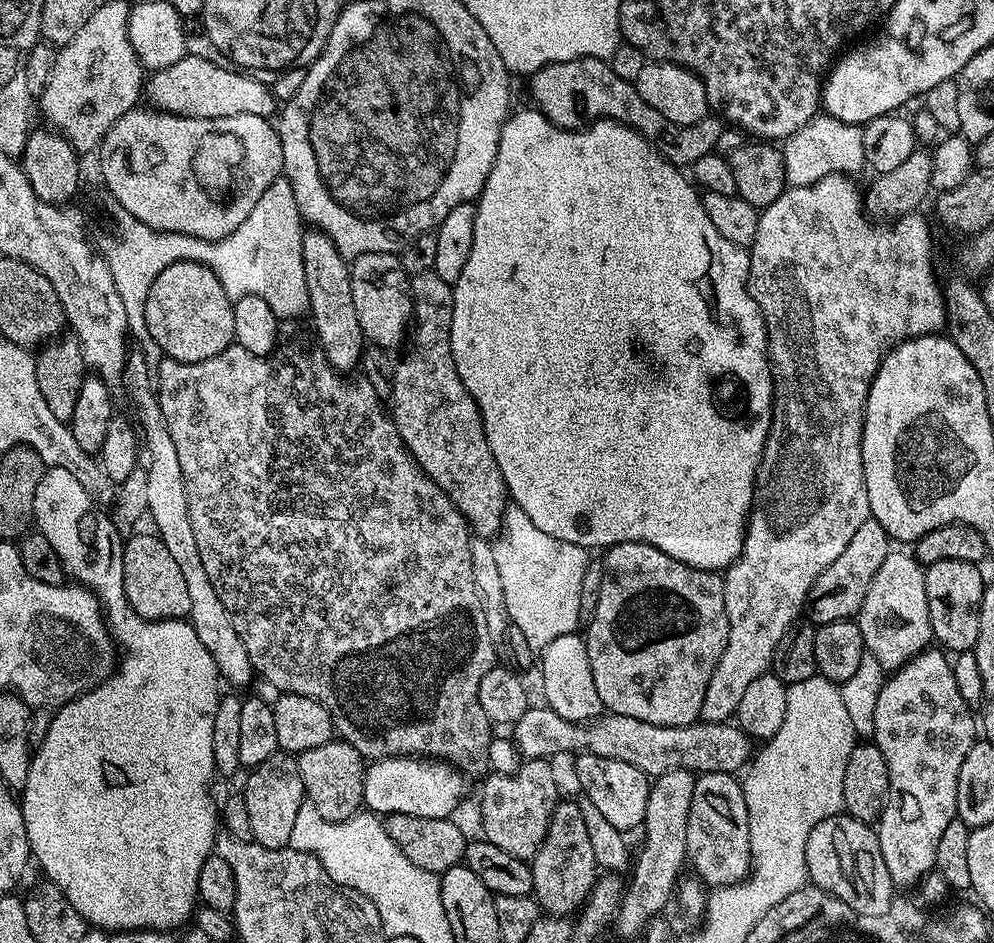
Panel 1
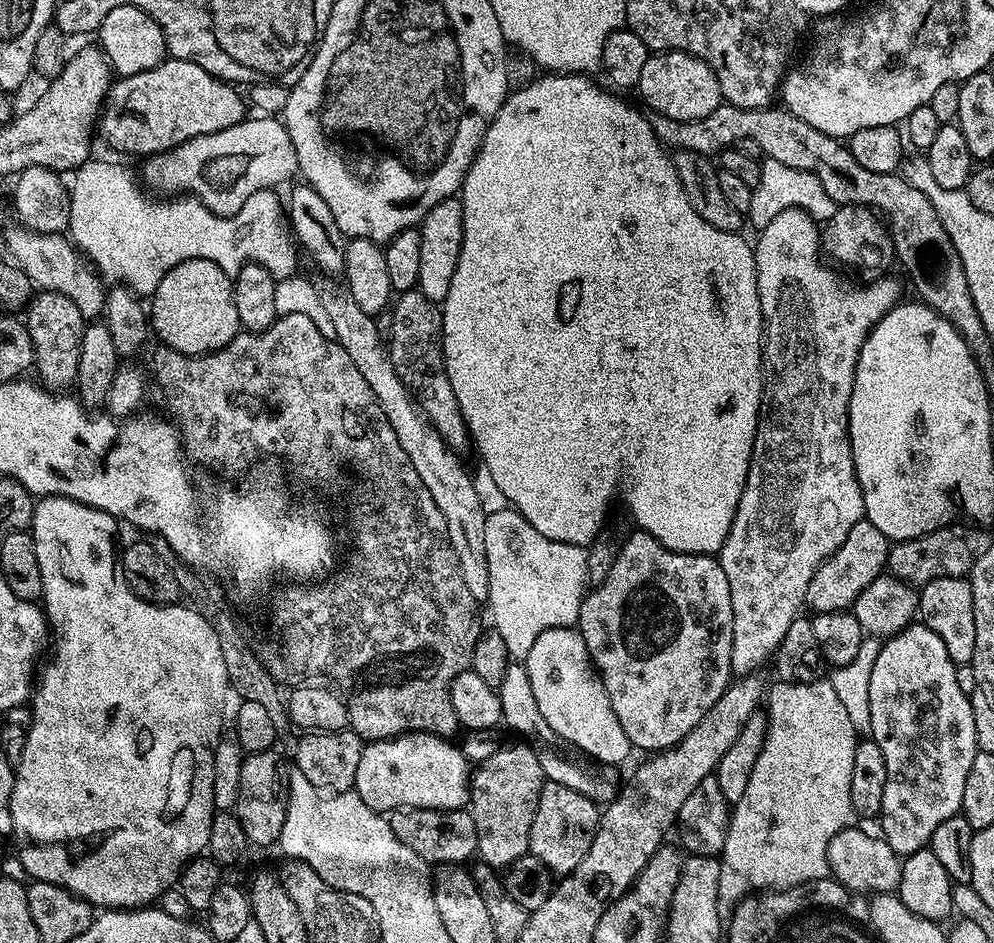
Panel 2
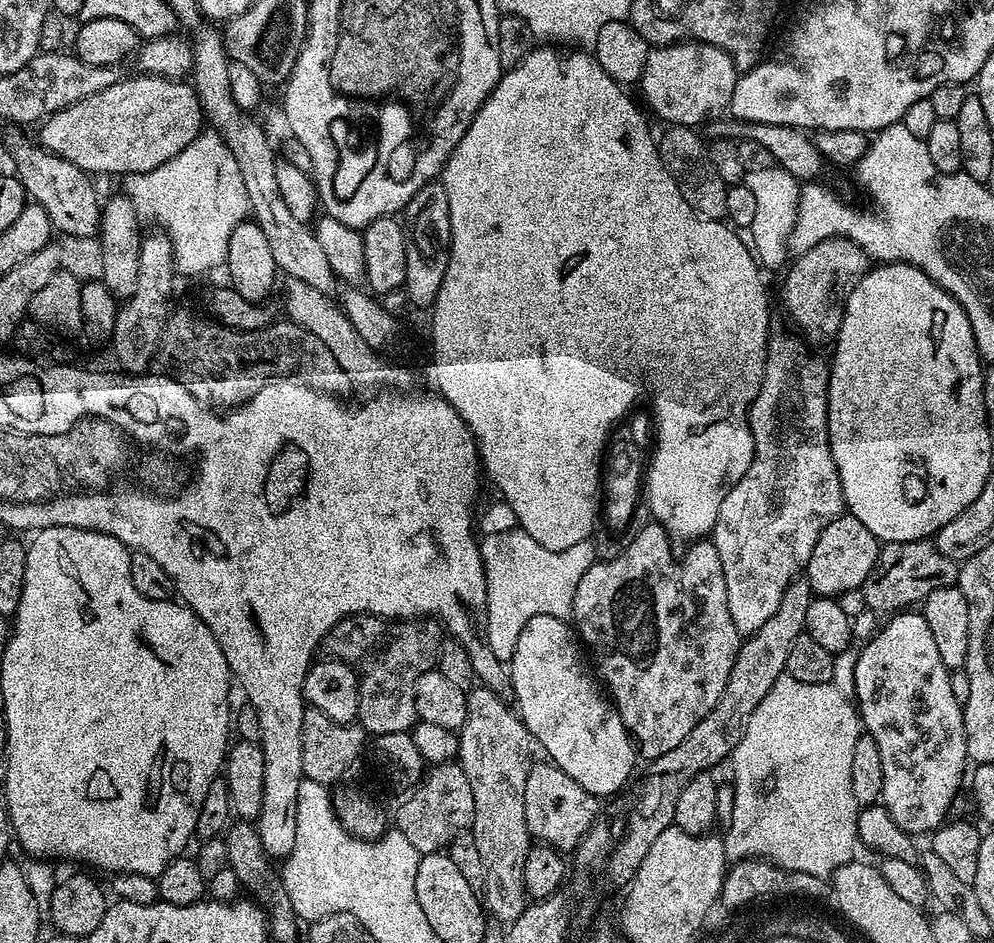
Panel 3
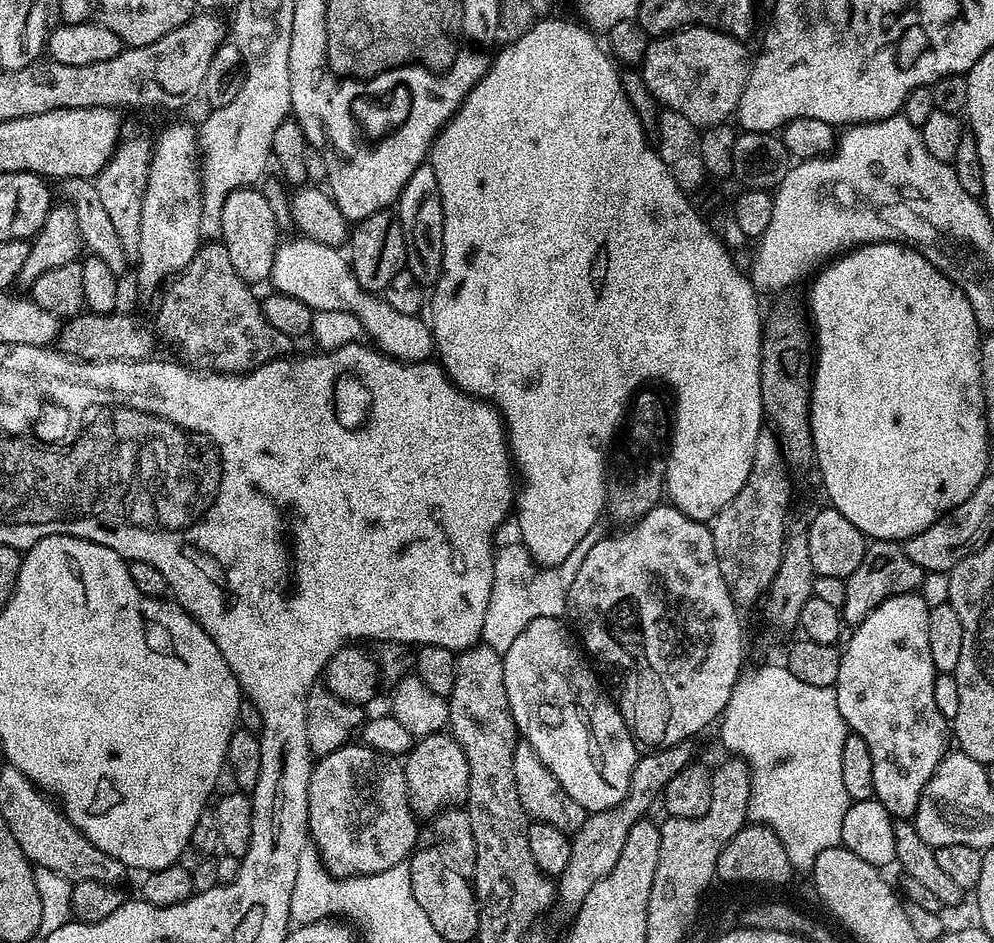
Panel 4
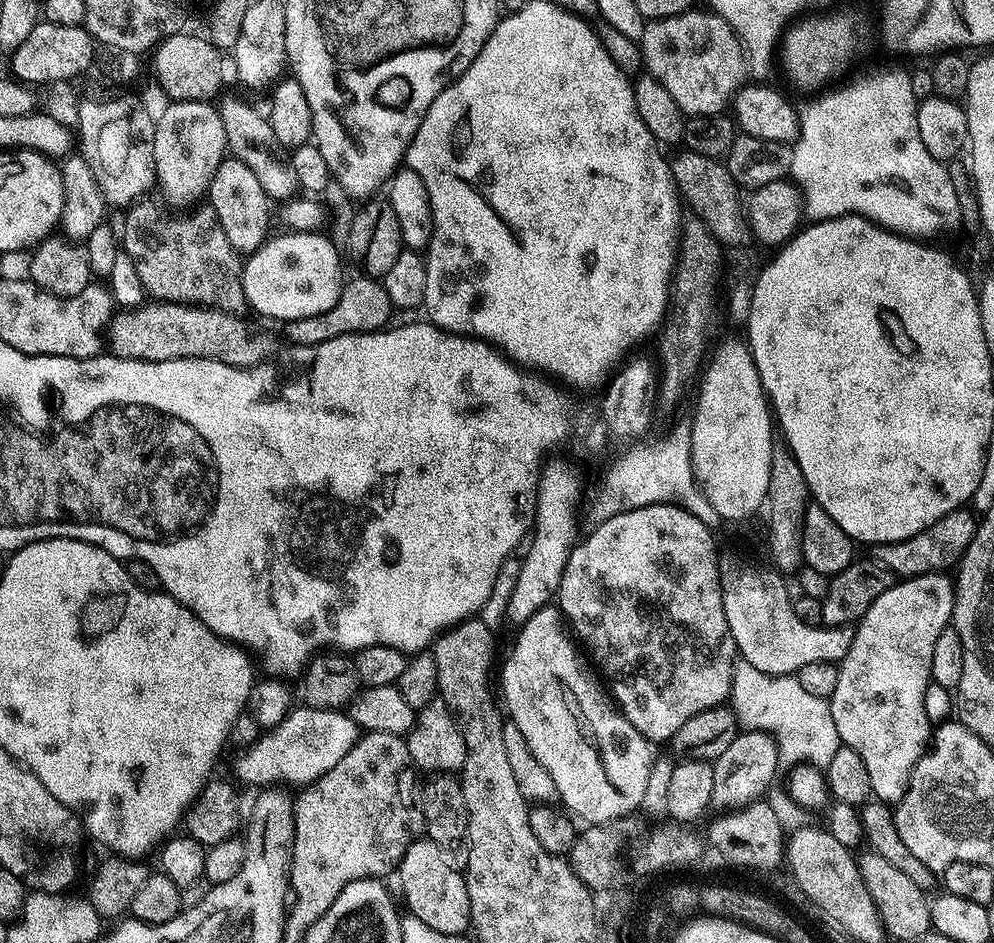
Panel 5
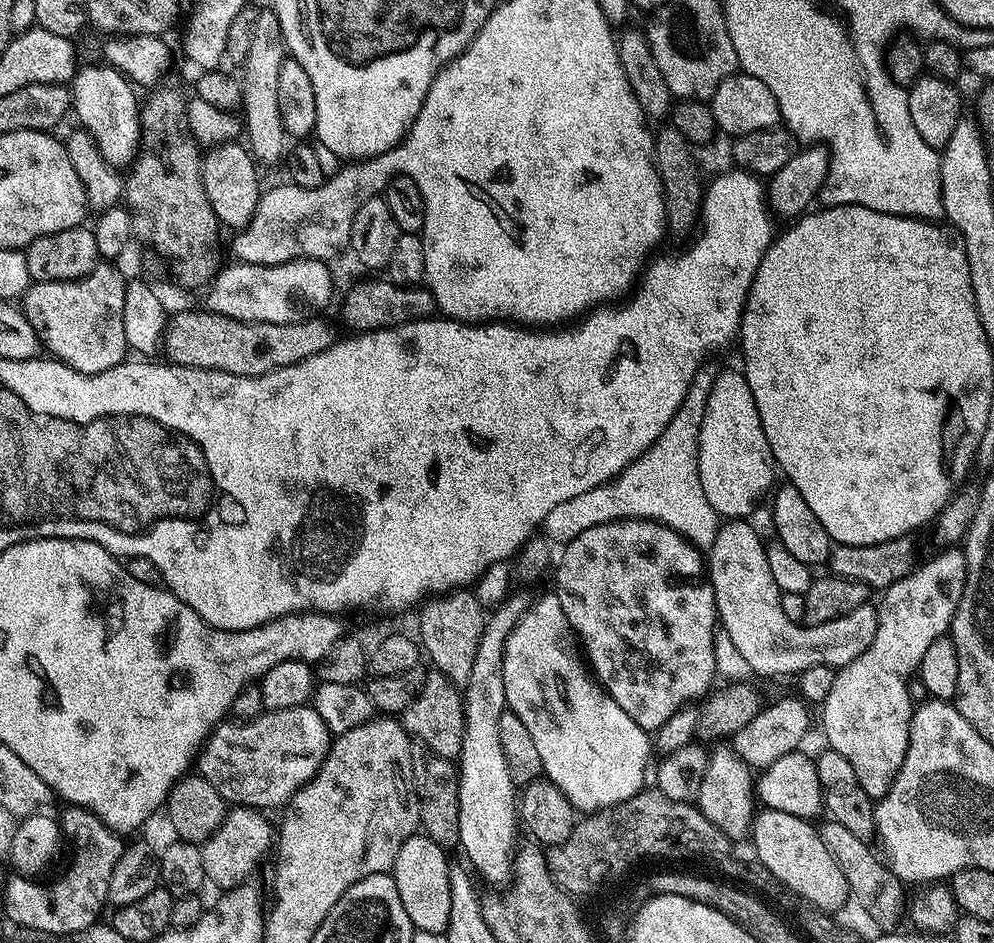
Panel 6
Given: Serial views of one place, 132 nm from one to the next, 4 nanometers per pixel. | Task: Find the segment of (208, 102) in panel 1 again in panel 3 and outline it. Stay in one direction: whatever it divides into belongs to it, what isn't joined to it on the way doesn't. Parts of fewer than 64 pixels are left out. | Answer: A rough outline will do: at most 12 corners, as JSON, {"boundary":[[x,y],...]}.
{"boundary":[[122,78],[39,125],[86,173],[154,170],[206,124],[200,93]]}

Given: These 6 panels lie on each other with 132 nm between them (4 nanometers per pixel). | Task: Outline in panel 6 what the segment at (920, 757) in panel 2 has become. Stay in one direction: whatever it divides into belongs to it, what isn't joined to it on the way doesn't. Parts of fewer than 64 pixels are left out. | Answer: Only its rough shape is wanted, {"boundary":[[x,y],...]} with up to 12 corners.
{"boundary":[[940,550],[883,589],[835,673],[827,747],[873,798],[906,758],[909,681],[951,629],[968,567]]}

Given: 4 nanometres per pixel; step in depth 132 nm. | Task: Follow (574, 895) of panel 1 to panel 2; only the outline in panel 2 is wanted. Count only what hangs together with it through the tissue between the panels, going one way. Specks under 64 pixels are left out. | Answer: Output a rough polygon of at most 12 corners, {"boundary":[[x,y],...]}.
{"boundary":[[545,783],[529,853],[569,876],[600,824],[597,801]]}

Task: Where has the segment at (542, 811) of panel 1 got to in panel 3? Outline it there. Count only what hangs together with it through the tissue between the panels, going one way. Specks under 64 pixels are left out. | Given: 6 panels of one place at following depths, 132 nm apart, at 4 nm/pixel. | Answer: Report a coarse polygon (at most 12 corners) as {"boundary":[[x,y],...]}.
{"boundary":[[476,686],[458,729],[487,915],[530,903],[526,778],[534,741]]}

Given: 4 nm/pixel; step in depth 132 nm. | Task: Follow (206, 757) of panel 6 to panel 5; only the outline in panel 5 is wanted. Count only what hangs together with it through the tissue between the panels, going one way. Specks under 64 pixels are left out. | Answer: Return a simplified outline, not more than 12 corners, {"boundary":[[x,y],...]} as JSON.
{"boundary":[[293,707],[236,760],[244,784],[313,784],[360,741],[347,711]]}

